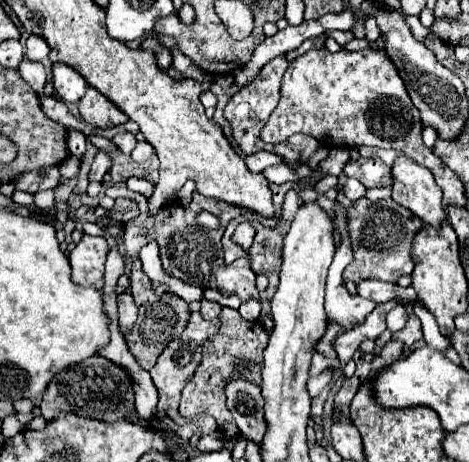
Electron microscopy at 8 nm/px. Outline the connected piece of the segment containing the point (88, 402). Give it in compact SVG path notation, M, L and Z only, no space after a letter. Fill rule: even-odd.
M93 355L91 359L85 359L83 363L75 363L59 371L59 375L51 379L47 391L43 393L39 409L45 419L55 419L61 411L91 417L91 419L103 419L103 421L127 419L135 411L129 375L119 365L111 363L109 359Z

